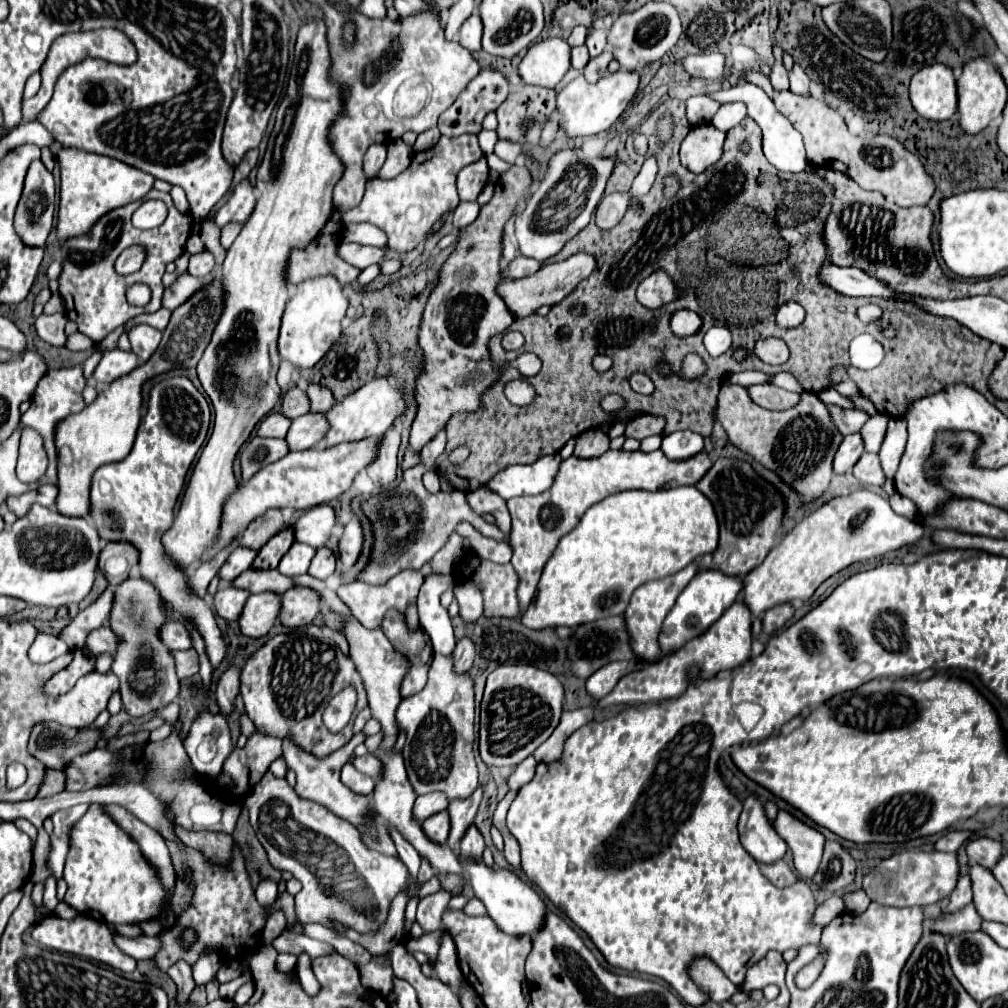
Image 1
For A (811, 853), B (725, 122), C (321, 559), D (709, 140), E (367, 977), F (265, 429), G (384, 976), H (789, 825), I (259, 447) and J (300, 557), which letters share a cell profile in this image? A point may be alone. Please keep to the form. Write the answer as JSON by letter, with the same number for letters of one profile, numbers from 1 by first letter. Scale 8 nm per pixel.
{"A":1,"B":2,"C":3,"D":4,"E":5,"F":6,"G":5,"H":1,"I":7,"J":8}

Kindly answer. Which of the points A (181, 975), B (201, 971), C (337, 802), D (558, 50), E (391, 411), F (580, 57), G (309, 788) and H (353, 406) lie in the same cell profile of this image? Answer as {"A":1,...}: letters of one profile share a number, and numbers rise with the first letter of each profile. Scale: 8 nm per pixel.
{"A":1,"B":2,"C":3,"D":4,"E":5,"F":6,"G":3,"H":5}

